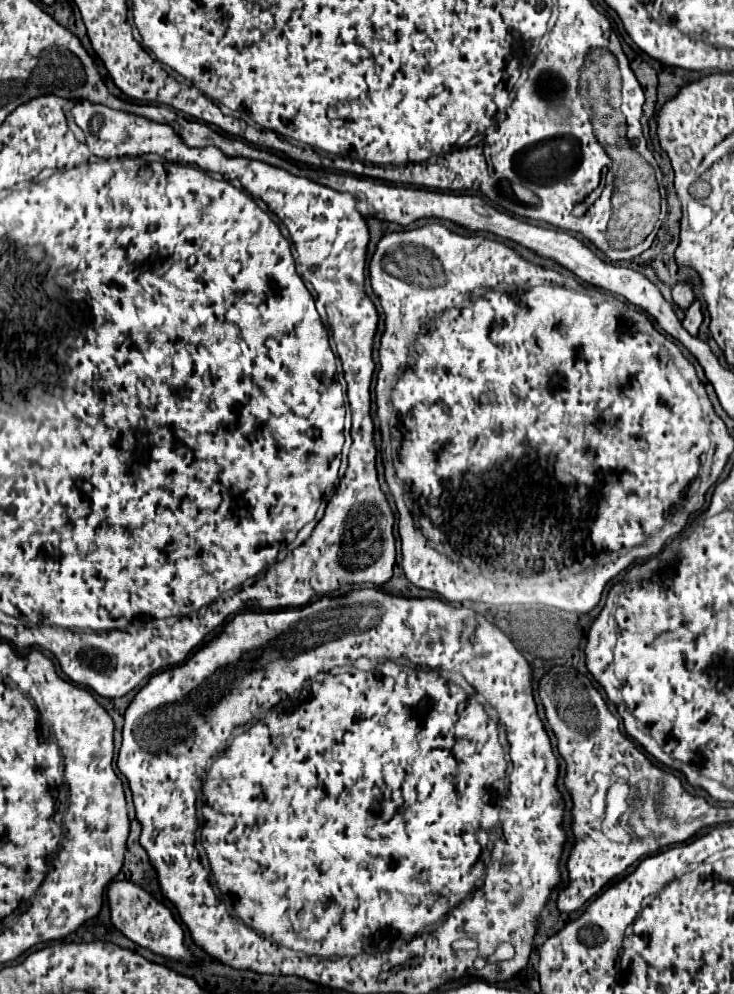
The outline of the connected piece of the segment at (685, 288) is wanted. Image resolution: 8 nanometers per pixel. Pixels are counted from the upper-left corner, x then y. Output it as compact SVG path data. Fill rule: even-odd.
M679 283L673 287L673 301L681 307L681 309L687 309L693 301L695 301L695 295L693 295L693 289L689 283Z

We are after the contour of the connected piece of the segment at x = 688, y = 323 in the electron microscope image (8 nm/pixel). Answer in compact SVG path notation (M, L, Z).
M695 301L687 311L685 311L685 319L683 319L683 327L691 333L697 335L699 325L703 323L703 313L701 313L701 303Z

